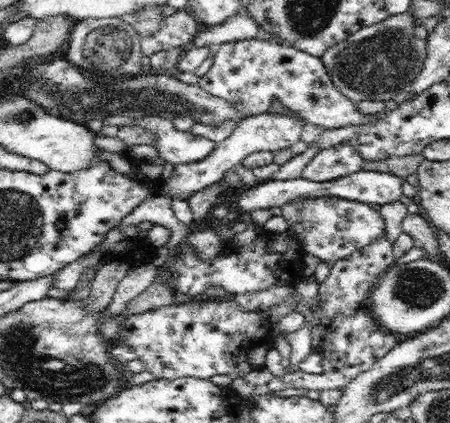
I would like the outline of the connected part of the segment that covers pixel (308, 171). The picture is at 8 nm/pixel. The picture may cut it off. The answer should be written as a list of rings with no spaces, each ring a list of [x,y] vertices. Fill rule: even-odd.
[[[337,144],[320,150],[305,166],[301,177],[311,181],[327,182],[358,172],[363,162],[365,160],[350,144]]]

